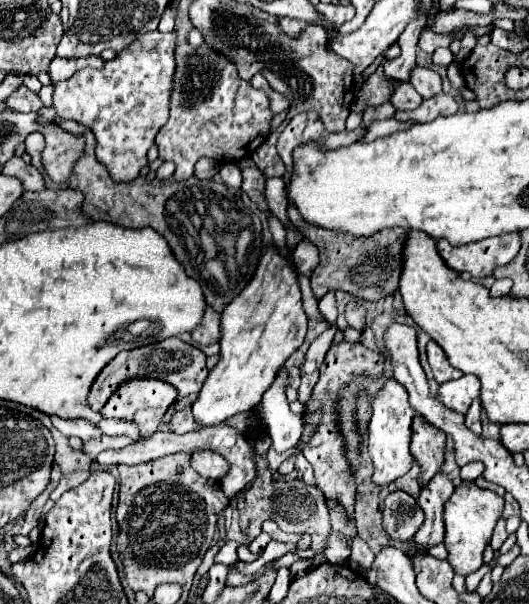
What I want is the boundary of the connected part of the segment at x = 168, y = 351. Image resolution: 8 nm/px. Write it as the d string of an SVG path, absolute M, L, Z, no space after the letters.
M167 338L167 340L157 342L157 344L149 344L149 346L141 346L141 348L117 354L97 374L95 382L91 384L91 390L89 390L89 396L87 396L87 404L93 410L99 412L107 404L107 400L117 392L117 388L121 384L125 384L127 380L135 380L135 378L163 380L163 382L171 384L179 392L179 396L195 396L203 388L207 376L209 376L209 370L205 366L205 354L199 348L187 344L187 342L179 340L179 338Z

